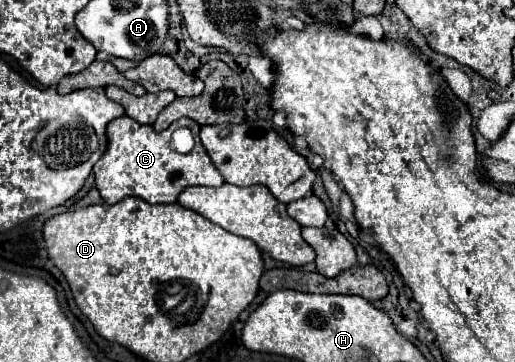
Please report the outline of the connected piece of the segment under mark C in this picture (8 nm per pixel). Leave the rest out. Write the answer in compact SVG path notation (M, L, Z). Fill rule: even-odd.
M122 115L108 123L108 147L104 155L94 165L96 189L108 205L122 201L128 195L142 197L148 203L174 203L184 187L190 185L224 185L222 173L216 169L212 159L208 157L204 145L200 143L200 125L188 117L174 121L166 131L156 133L152 125L140 125L132 117ZM188 127L194 135L194 149L190 153L178 153L170 147L170 137L176 129Z

